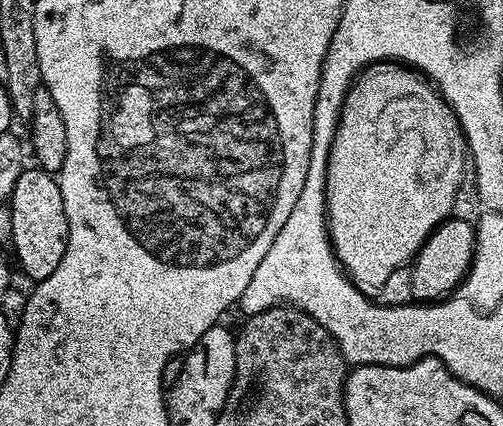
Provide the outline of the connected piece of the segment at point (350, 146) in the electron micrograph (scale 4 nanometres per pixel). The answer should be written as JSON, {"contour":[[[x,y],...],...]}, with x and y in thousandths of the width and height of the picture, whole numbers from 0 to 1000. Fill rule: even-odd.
{"contour":[[[783,138],[744,143],[728,155],[700,190],[694,214],[682,225],[674,261],[674,296],[666,303],[666,324],[656,324],[658,352],[650,376],[650,542],[658,559],[658,580],[666,587],[666,608],[690,643],[692,660],[708,669],[726,695],[746,702],[751,700],[757,674],[771,660],[773,646],[779,646],[781,636],[815,624],[855,549],[899,507],[909,444],[918,430],[920,397],[932,385],[928,322],[909,270],[871,207],[839,169]]]}

